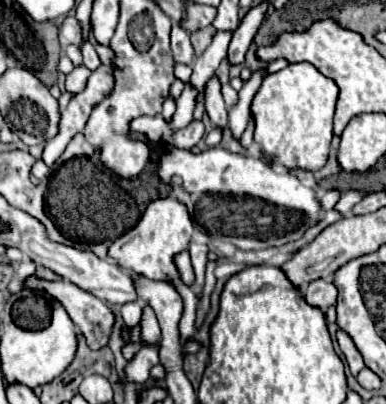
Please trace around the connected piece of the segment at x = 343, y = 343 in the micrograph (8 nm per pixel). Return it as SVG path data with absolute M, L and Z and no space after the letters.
M341 329L337 331L337 343L339 343L339 347L341 347L341 351L343 351L343 355L345 355L347 363L349 363L351 373L357 377L357 373L359 373L359 371L365 367L361 353L357 351L355 343L351 341L351 337L349 337L345 331L341 331Z

